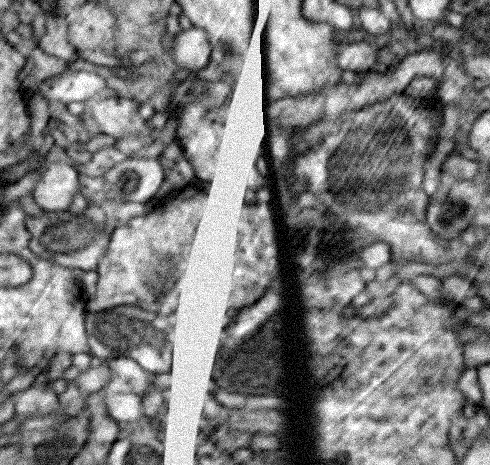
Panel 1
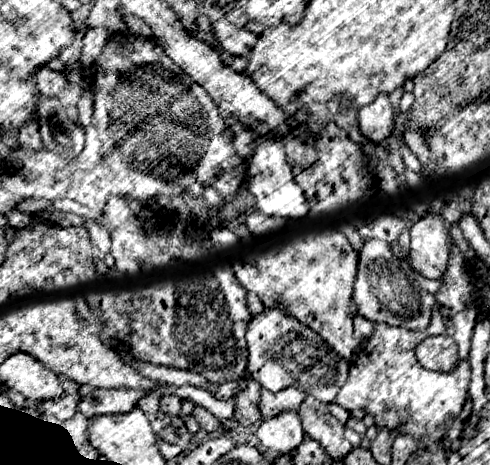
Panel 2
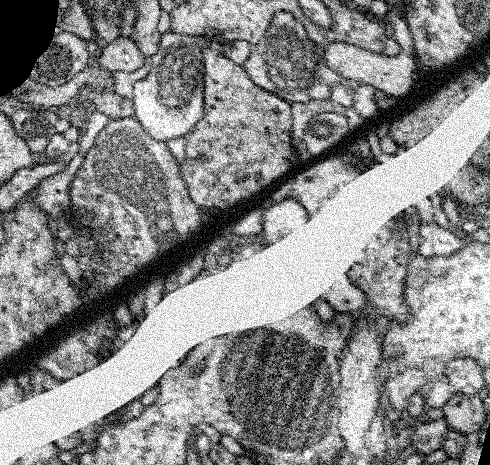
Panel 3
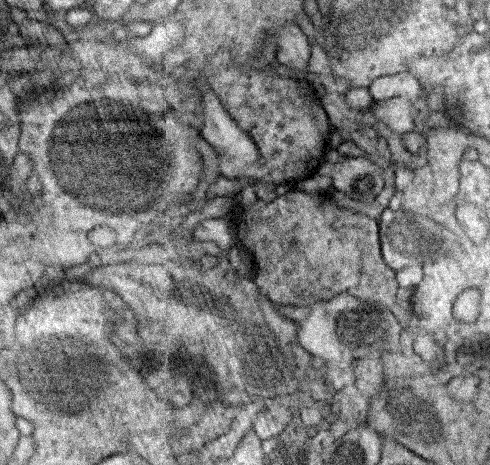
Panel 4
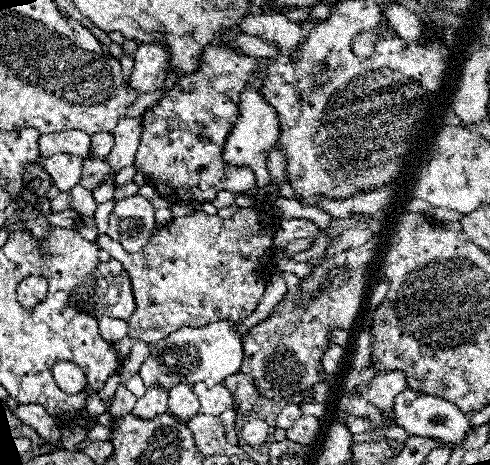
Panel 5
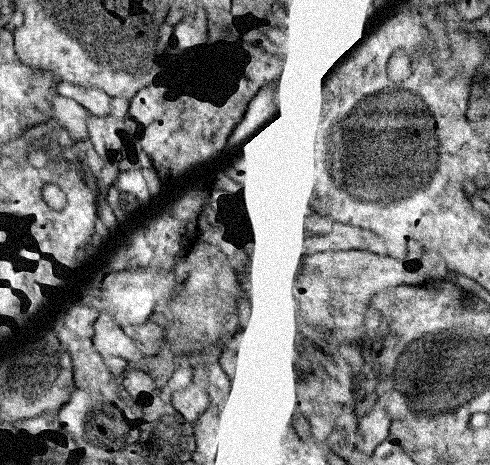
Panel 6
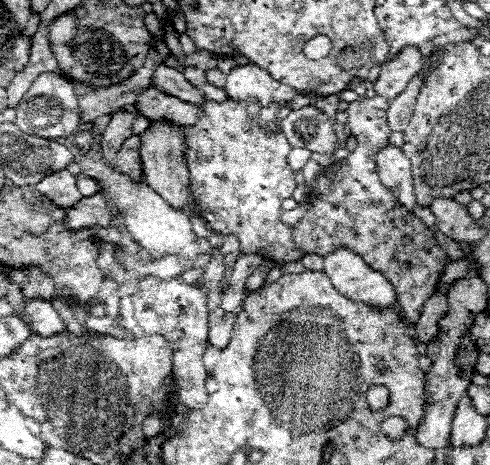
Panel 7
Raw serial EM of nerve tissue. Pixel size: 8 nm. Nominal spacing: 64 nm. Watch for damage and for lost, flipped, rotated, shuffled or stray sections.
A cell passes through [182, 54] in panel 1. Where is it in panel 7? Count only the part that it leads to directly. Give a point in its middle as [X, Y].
[451, 219]

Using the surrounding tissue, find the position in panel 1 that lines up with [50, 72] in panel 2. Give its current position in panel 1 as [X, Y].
[479, 164]

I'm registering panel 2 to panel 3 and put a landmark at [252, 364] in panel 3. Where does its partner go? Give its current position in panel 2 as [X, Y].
[156, 155]

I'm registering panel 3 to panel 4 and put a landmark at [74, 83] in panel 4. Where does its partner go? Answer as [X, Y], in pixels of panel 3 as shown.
[345, 448]

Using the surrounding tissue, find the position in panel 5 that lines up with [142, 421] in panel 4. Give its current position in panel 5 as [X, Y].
[382, 372]

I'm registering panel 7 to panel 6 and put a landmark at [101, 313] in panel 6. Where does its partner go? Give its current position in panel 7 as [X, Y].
[147, 119]

